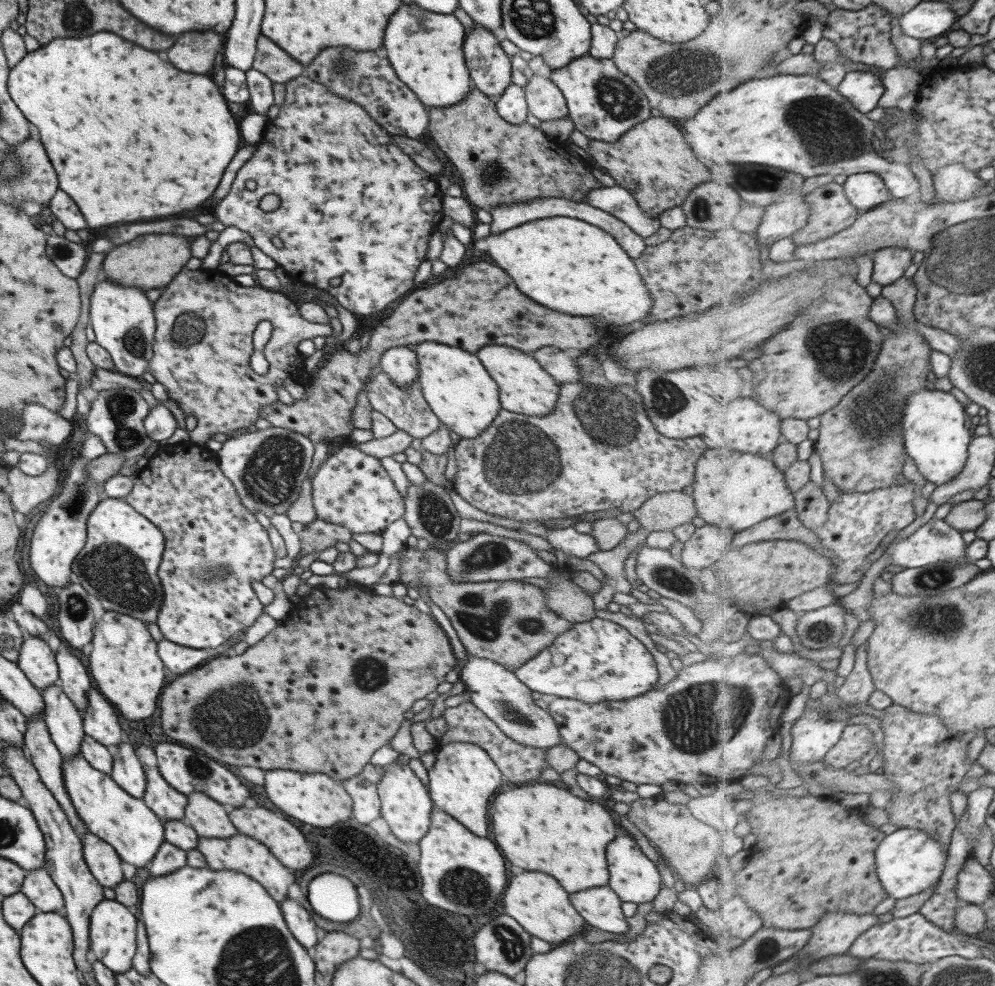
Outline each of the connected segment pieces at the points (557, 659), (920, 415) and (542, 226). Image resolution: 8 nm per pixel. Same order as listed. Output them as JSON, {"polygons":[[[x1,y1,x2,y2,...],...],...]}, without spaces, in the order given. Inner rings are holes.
{"polygons":[[[597,617,587,622,573,624,567,632,555,638,551,645,512,673,529,690,541,694,553,694,559,698,580,700,587,704,627,700,650,691,657,682,656,665,647,648,621,625]],[[923,389,907,399,902,418,906,452,927,481,941,486,965,470,973,438,967,432,967,415,965,406,949,391]],[[568,216,538,218,497,234,490,232,483,239,473,240,472,245,478,251,486,252,503,269,521,294,547,308,571,316,599,316,611,324,629,324,649,318,651,295,635,268,634,259,627,256,608,232,583,220]]]}

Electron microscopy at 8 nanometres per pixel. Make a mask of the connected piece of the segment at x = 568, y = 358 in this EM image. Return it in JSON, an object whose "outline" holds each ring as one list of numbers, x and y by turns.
{"outline":[[543,346,530,355,555,382,576,383,580,379,576,353,559,350,554,346]]}

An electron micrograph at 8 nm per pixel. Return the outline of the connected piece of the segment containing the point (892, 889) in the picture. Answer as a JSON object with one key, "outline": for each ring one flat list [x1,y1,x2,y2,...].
{"outline":[[898,828,888,834,876,851,878,878,888,896,906,899,927,890,935,882,939,884,943,871,946,870,947,847,929,832,919,828]]}

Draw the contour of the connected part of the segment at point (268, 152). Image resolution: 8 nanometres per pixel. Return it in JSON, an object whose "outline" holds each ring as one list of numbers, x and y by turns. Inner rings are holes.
{"outline":[[296,76,284,85,285,98,279,106,277,117,267,119,262,139,256,145,256,149,248,158,242,158,242,163,234,169,230,189,214,207,214,218,225,227,235,226,235,228,247,232,251,236,255,248,259,248,265,256,269,256,273,262,276,262,276,266,283,268,292,282,318,287,319,290,333,296,337,303,351,314,368,315,379,312,387,304,393,302,397,296,401,296,411,288,413,274,415,274,417,266,425,260,428,238,444,217,442,194,438,189,436,176,417,167,411,158,394,145,388,132,371,120,371,117,359,105,333,95,323,84,319,84,307,76],[247,182,253,182,255,188,248,190],[265,194,275,194,279,197,279,205,273,211,264,212,259,209,259,200]]}

